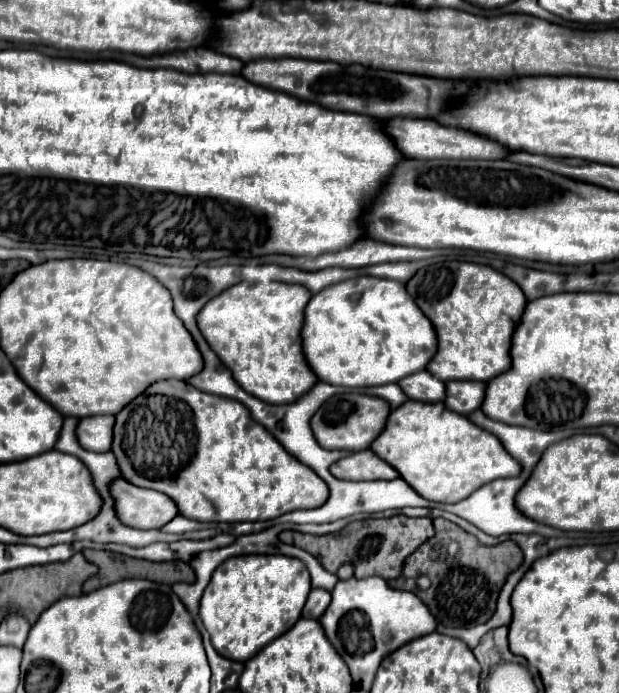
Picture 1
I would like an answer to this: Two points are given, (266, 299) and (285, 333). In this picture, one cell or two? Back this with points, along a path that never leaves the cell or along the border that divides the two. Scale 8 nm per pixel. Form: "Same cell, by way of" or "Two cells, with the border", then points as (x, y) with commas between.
Same cell, by way of (279, 311), (286, 330)

